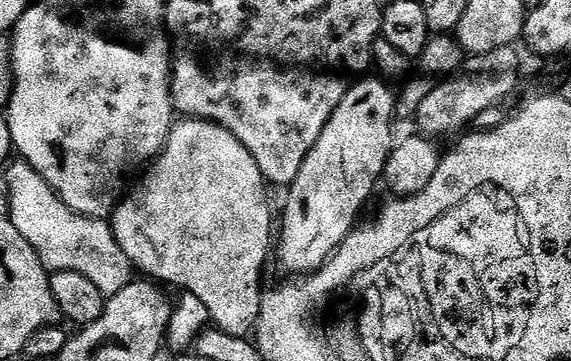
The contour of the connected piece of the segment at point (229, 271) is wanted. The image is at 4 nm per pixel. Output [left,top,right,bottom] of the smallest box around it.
[109,117,273,338]

